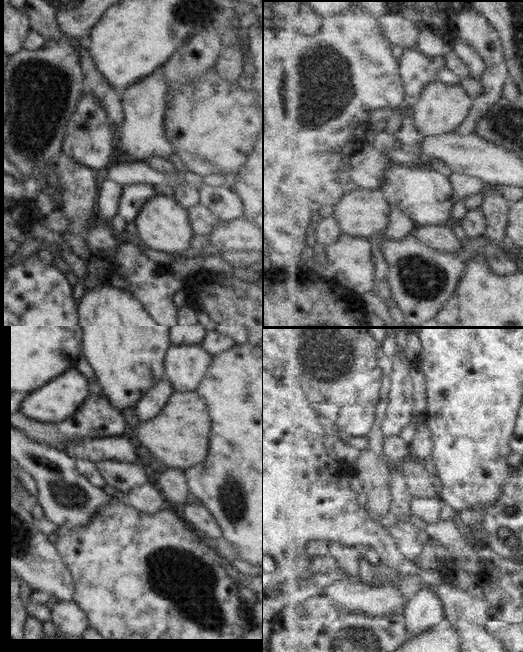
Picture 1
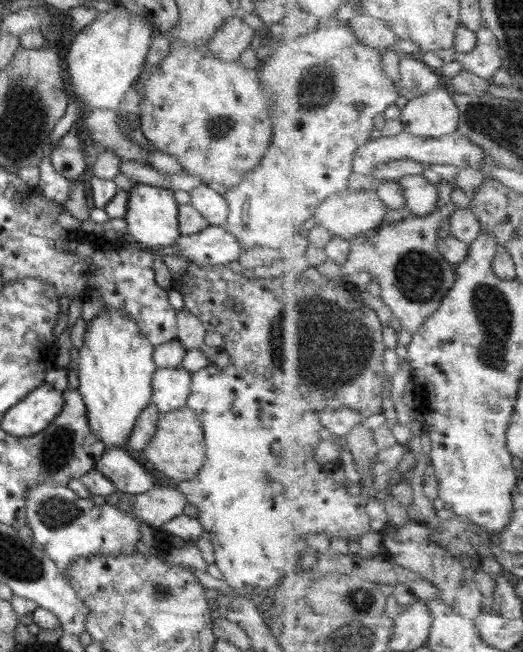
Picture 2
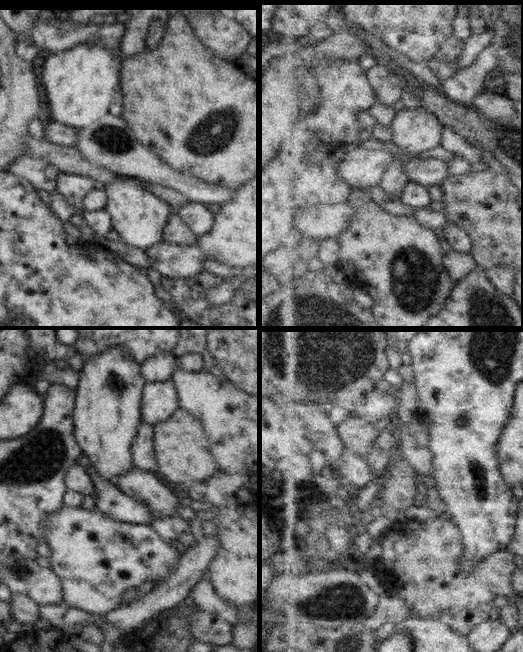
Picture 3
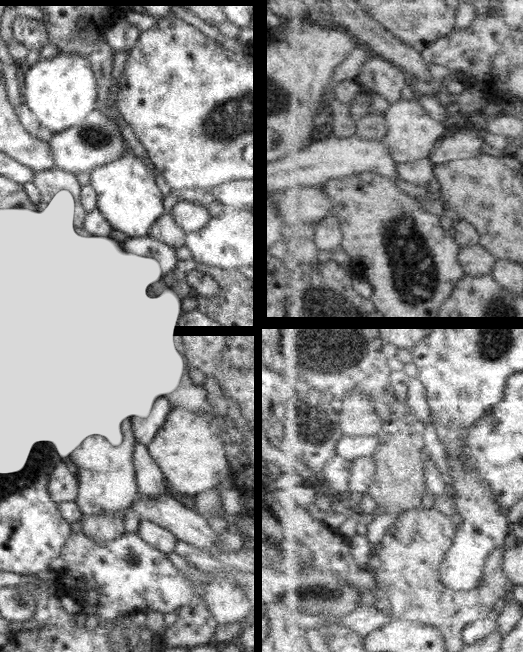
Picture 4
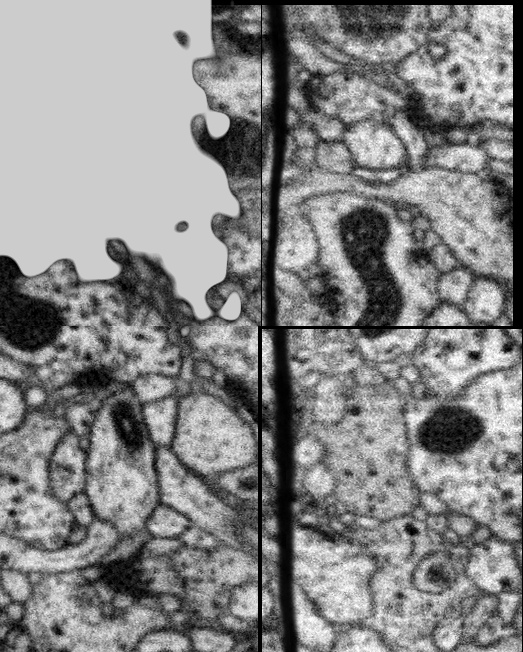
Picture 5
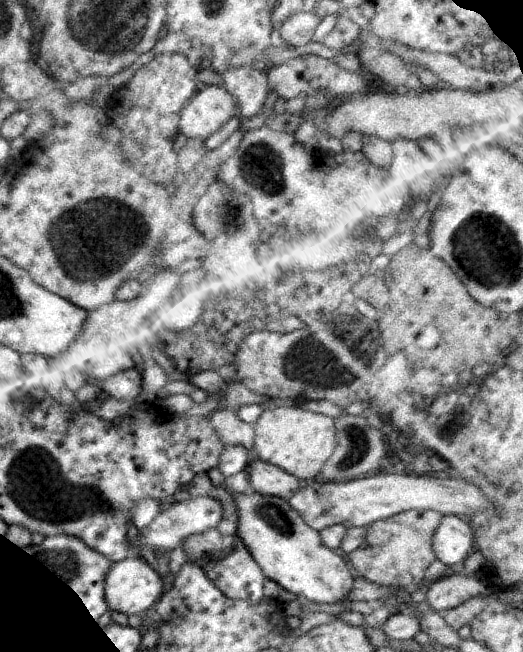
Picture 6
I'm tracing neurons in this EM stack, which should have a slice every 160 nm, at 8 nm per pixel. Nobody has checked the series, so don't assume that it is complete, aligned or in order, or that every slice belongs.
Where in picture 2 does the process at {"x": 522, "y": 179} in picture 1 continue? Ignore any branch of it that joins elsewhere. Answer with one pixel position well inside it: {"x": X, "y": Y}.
{"x": 457, "y": 149}

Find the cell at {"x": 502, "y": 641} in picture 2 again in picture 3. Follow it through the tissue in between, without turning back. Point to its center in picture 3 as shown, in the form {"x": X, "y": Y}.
{"x": 487, "y": 637}

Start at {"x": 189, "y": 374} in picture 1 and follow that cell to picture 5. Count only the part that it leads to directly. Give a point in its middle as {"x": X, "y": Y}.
{"x": 159, "y": 417}

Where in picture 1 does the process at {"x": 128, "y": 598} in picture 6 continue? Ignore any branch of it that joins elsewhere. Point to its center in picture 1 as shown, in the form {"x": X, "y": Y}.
{"x": 55, "y": 402}

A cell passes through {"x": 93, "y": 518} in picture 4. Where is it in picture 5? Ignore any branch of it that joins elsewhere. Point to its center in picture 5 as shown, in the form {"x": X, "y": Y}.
{"x": 6, "y": 553}

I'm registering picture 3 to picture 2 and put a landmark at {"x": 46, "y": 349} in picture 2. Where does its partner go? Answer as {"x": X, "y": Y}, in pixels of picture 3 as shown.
{"x": 41, "y": 352}

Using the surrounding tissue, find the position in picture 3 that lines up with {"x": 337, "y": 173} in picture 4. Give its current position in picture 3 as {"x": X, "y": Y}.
{"x": 330, "y": 187}

